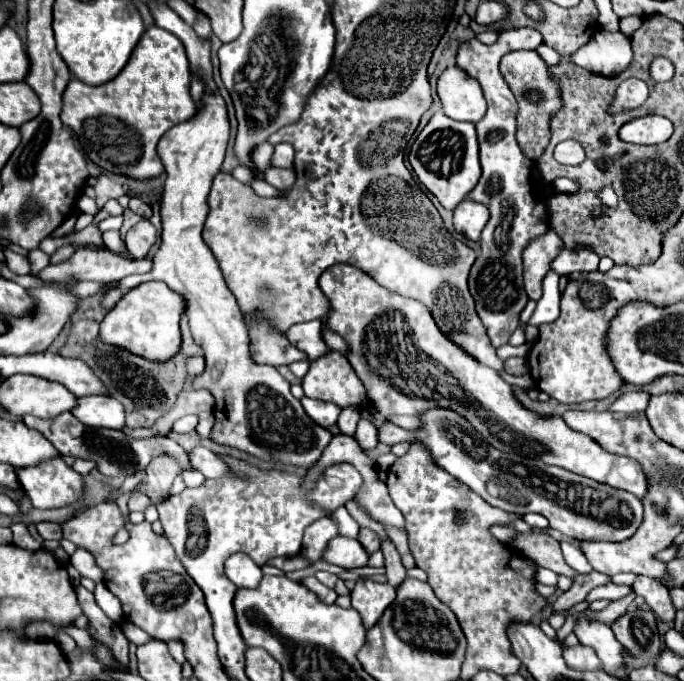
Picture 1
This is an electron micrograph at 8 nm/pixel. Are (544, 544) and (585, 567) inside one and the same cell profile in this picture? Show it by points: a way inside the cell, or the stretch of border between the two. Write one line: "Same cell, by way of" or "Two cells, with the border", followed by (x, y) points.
Two cells, with the border (560, 544), (565, 562), (567, 562), (567, 564), (569, 564), (571, 568), (574, 568), (575, 570), (577, 570), (577, 572), (580, 572), (580, 574)

